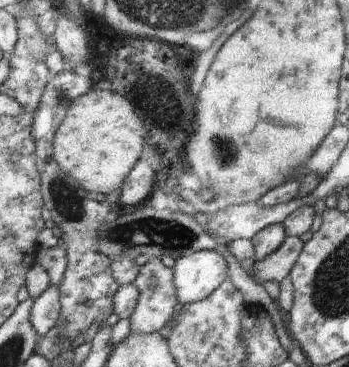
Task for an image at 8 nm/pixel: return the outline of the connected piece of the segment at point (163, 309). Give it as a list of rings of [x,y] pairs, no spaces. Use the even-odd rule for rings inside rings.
[[[148,259],[140,269],[138,279],[134,285],[140,291],[139,304],[136,306],[132,317],[130,318],[130,333],[156,333],[172,319],[172,307],[178,303],[176,301],[174,274],[172,268],[162,265],[159,259]]]

